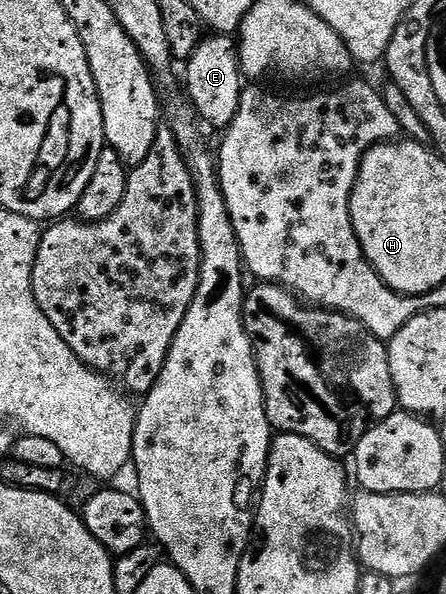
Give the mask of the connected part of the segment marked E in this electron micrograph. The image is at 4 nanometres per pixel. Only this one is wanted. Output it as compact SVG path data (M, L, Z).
M210 33L202 37L199 48L184 63L185 78L183 74L183 86L187 91L187 97L193 113L206 127L214 126L218 132L224 131L235 120L235 112L239 112L239 100L243 89L243 75L241 73L241 59L237 56L237 42L230 35Z

